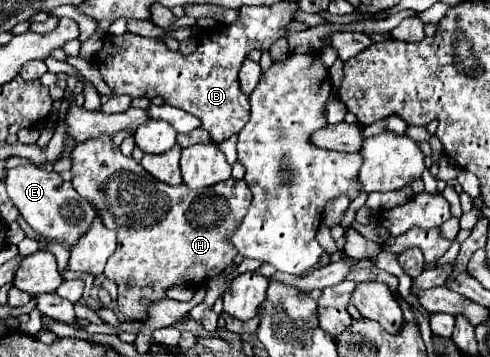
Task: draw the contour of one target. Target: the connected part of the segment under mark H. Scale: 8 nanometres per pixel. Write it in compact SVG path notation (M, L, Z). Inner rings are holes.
M96 137L78 143L72 151L72 185L74 189L90 201L98 211L102 223L116 231L118 249L114 257L108 259L104 275L118 285L118 309L132 321L146 321L152 303L166 299L166 291L174 285L200 287L208 279L224 273L226 267L234 263L236 249L230 245L230 235L242 223L250 207L250 189L244 179L228 179L206 189L188 189L186 185L170 187L142 169L132 157L124 157L118 147L112 145L110 137Z

